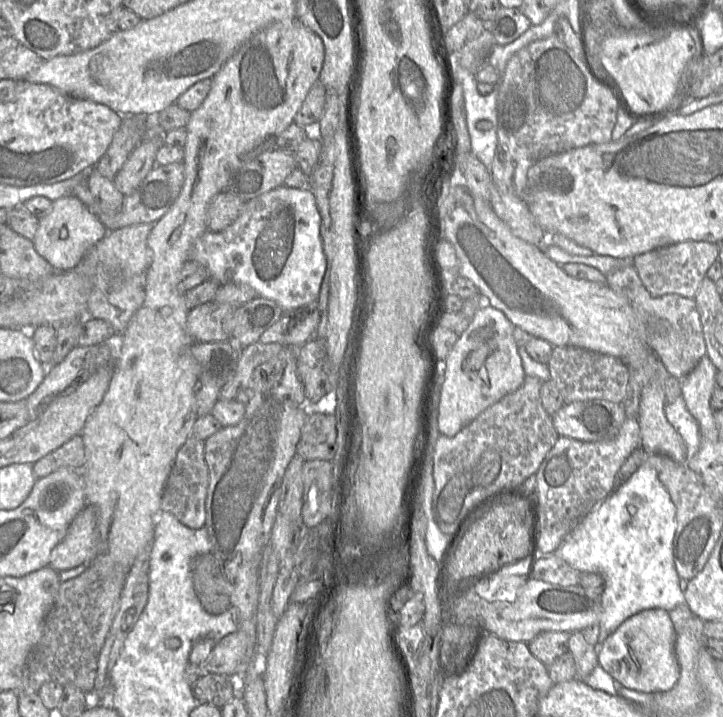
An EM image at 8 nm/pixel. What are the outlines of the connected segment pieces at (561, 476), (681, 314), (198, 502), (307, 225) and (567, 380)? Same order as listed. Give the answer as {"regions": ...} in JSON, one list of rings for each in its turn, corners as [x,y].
{"regions":[[[[626,418],[614,440],[583,442],[558,438],[536,473],[536,489],[531,498],[539,519],[539,555],[553,554],[565,536],[614,491],[621,467],[640,443],[641,430],[636,418]]],[[[633,264],[609,273],[608,286],[628,300],[638,319],[644,324],[644,340],[668,372],[683,380],[706,355],[700,314],[694,298],[677,294],[652,295],[644,286]]],[[[190,435],[178,450],[161,498],[161,510],[171,512],[185,526],[200,529],[205,525],[205,500],[208,470],[204,459],[204,441]]],[[[284,184],[246,202],[235,222],[224,230],[220,232],[207,230],[196,240],[191,250],[189,260],[196,261],[204,266],[209,273],[209,278],[217,281],[220,285],[227,283],[246,284],[253,288],[258,296],[268,298],[276,302],[284,313],[291,312],[302,307],[313,306],[316,304],[319,298],[322,280],[327,267],[327,259],[323,250],[320,226],[321,215],[318,210],[316,198],[312,190],[291,188]]],[[[562,346],[553,350],[548,367],[551,380],[559,389],[564,403],[607,400],[621,404],[628,394],[630,369],[614,356],[574,346]]]]}

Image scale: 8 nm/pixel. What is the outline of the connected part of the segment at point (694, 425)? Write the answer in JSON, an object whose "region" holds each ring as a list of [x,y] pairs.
{"region":[[[682,396],[672,403],[666,403],[665,415],[669,423],[683,438],[689,461],[696,455],[700,446],[700,431],[697,420],[687,409]]]}

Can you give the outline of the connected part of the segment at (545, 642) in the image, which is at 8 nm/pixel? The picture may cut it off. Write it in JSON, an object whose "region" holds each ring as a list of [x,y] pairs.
{"region":[[[542,632],[528,642],[531,653],[545,666],[553,664],[569,651],[568,642],[572,632]]]}

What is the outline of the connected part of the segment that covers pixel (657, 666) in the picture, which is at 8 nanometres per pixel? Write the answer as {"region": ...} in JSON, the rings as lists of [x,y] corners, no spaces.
{"region":[[[652,608],[640,611],[625,620],[603,642],[597,652],[598,664],[625,688],[643,693],[671,690],[680,677],[675,657],[676,632],[668,611]]]}

